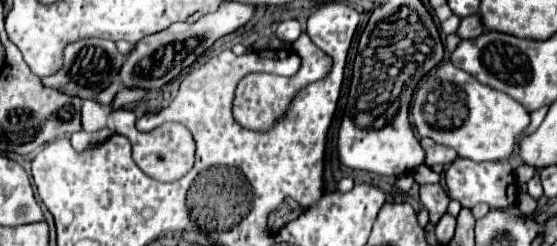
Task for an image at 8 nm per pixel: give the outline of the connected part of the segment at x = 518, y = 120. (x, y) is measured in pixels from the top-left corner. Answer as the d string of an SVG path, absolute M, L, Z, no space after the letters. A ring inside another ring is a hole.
M443 61L439 63L439 67L433 67L433 71L429 71L427 77L423 77L417 83L411 99L411 123L419 137L429 137L439 145L453 147L457 155L463 159L485 163L485 161L499 161L509 157L509 153L515 149L515 137L529 125L529 113L523 109L521 103L511 99L507 93L495 91L479 83L475 77L461 71L451 61Z

